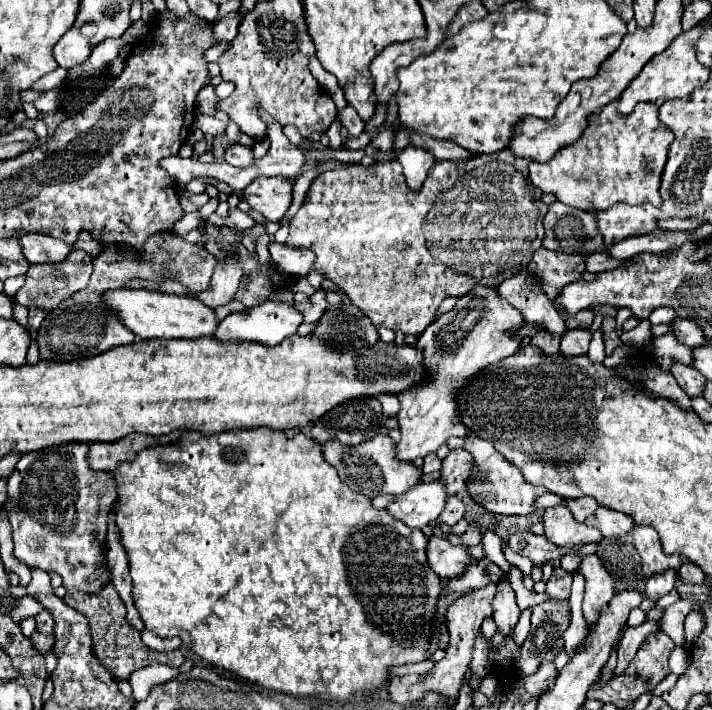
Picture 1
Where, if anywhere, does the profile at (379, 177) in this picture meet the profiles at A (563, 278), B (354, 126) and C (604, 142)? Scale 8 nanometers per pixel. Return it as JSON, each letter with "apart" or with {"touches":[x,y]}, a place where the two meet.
{"A":{"touches":[532,256]},"B":"apart","C":{"touches":[531,181]}}

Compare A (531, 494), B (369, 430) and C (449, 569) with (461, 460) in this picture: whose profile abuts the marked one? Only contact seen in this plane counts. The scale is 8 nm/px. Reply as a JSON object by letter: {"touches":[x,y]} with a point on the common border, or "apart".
{"A":{"touches":[473,467]},"B":"apart","C":"apart"}

